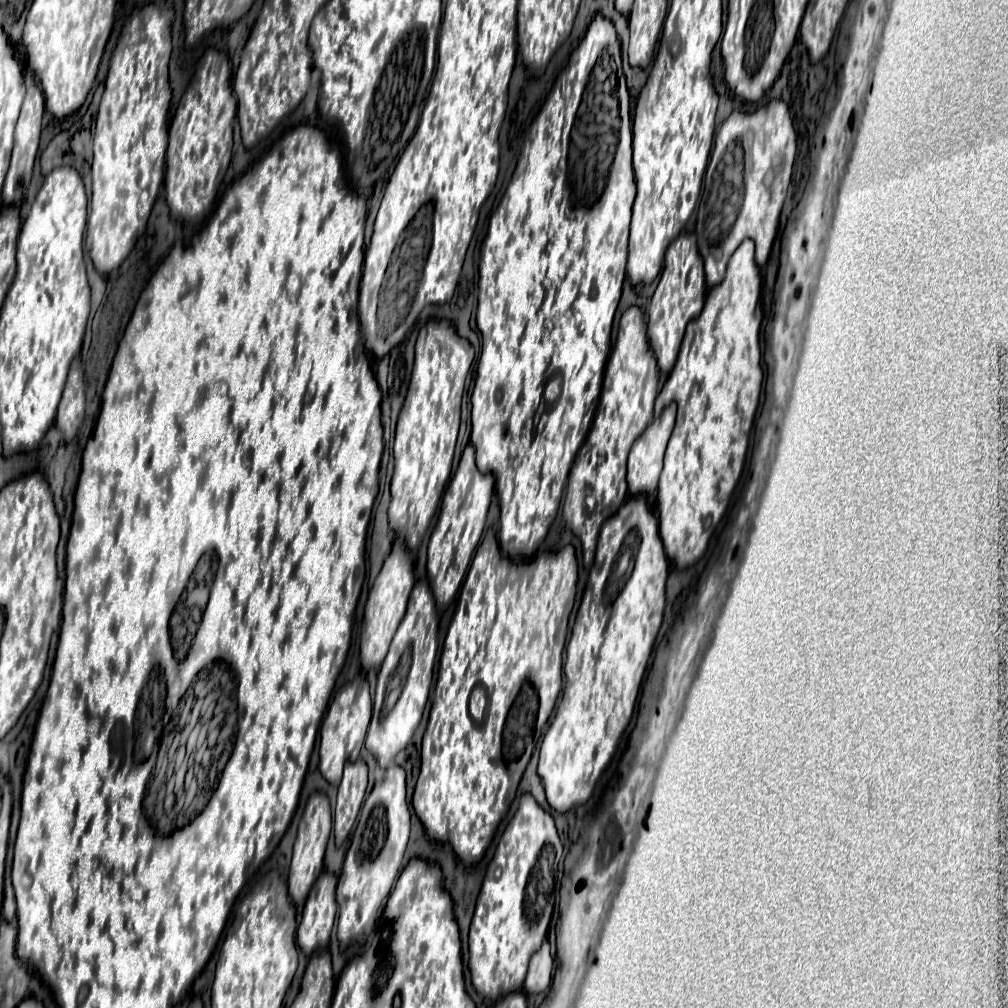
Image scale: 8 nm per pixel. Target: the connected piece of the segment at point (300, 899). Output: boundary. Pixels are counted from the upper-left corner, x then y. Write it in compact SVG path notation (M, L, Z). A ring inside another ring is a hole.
M313 794L307 802L307 808L303 812L297 840L293 846L293 860L289 868L289 896L295 906L303 906L307 900L307 892L311 890L311 884L315 884L317 876L323 872L323 856L325 856L325 846L329 840L333 828L333 818L331 818L331 804L325 794Z

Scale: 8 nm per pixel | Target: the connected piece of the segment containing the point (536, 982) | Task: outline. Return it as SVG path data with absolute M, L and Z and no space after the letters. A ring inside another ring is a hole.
M545 942L541 950L531 958L523 990L529 994L545 992L551 984L551 974L553 974L553 956L549 952L549 942Z

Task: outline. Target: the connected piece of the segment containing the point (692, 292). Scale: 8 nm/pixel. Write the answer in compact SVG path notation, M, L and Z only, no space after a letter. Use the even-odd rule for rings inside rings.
M681 234L667 250L661 280L647 310L649 312L647 334L651 340L651 350L657 358L659 370L663 374L669 374L671 368L675 366L681 340L685 334L685 326L691 320L695 320L695 316L699 316L699 312L703 310L705 294L707 294L707 286L705 286L705 276L703 276L703 258L697 252L697 244L693 242L693 236Z

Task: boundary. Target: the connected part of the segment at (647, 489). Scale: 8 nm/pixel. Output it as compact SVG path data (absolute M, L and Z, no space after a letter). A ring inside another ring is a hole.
M675 404L667 406L663 414L649 424L629 452L627 482L629 494L653 496L657 490L659 474L663 470L663 456L675 424Z

